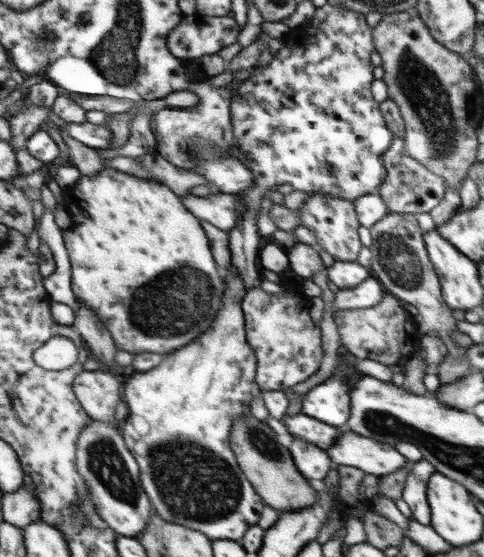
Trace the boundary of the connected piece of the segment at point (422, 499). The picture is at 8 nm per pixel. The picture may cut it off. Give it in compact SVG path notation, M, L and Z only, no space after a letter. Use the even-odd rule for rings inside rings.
M424 459L411 464L411 472L404 485L403 500L407 502L413 519L430 524L430 506L428 503L427 487L429 478L435 473L435 467Z

